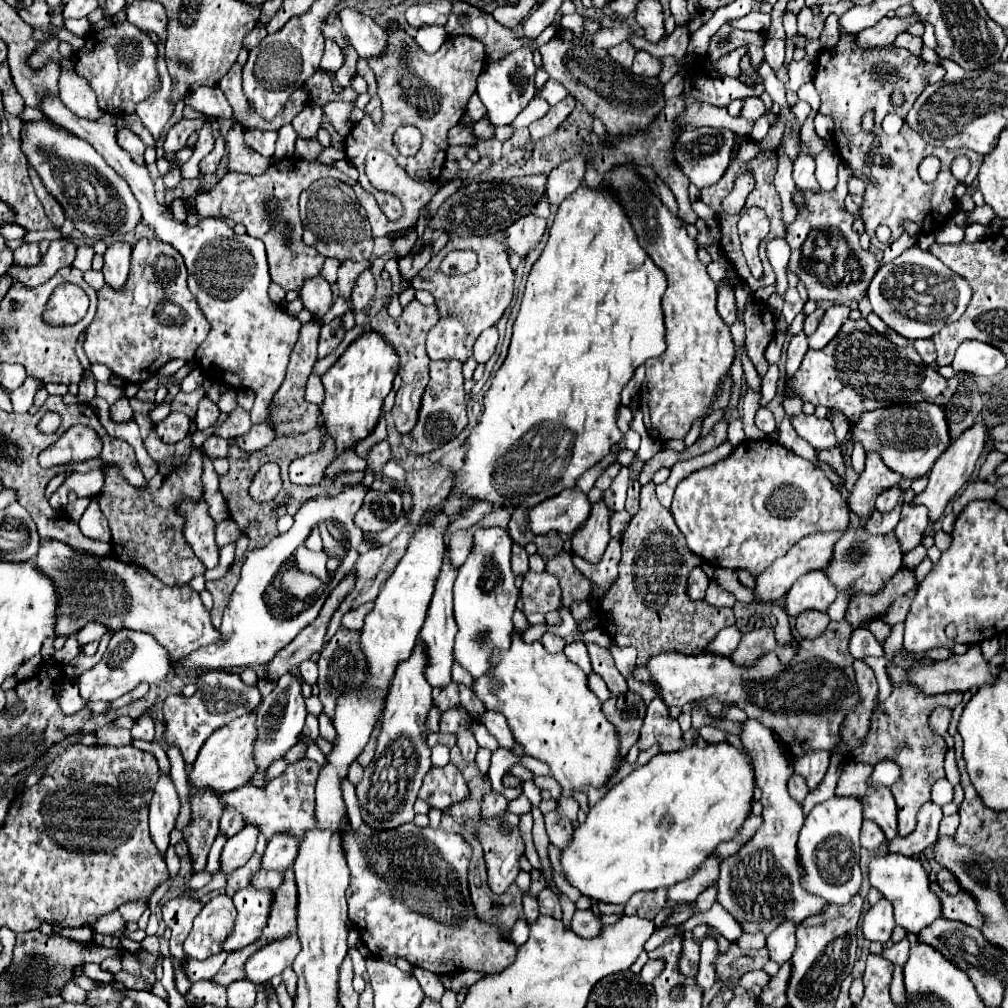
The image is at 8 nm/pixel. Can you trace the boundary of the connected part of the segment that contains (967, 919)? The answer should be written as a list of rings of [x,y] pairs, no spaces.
[[[934,882],[930,890],[942,902],[942,918],[946,918],[946,920],[958,920],[958,922],[964,922],[964,924],[974,926],[974,928],[982,926],[982,918],[976,912],[976,902],[974,902],[974,898],[970,894],[960,892],[956,896],[948,896],[948,894],[944,894],[938,888],[938,882]]]

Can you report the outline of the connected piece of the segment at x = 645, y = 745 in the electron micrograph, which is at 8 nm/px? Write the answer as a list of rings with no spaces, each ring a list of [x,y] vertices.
[[[652,698],[652,702],[648,704],[638,748],[648,750],[654,744],[660,746],[662,754],[680,752],[686,748],[686,744],[682,742],[682,730],[678,726],[678,720],[670,718],[668,706],[664,702],[660,702],[660,698]]]

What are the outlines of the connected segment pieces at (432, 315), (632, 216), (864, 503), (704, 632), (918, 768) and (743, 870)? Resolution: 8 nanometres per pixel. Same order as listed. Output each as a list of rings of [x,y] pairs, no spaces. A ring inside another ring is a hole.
[[[412,300],[402,316],[398,320],[390,318],[386,310],[380,310],[372,320],[370,320],[370,326],[374,332],[378,332],[380,336],[384,336],[384,340],[388,344],[394,346],[398,358],[400,358],[400,368],[398,368],[398,374],[402,376],[402,386],[396,394],[396,404],[392,408],[392,416],[394,416],[394,422],[396,422],[396,430],[400,434],[408,434],[412,432],[412,428],[416,426],[416,416],[418,416],[418,410],[420,410],[420,398],[424,394],[424,388],[428,384],[428,356],[424,352],[424,338],[428,334],[428,330],[434,326],[434,322],[438,322],[439,314],[436,306],[423,305],[418,300]]]
[[[626,164],[616,166],[610,172],[610,178],[602,182],[610,192],[616,194],[618,202],[624,206],[624,212],[628,214],[628,220],[642,244],[642,248],[648,252],[652,262],[666,274],[668,286],[662,298],[662,310],[664,310],[664,322],[666,322],[666,352],[654,360],[648,360],[646,376],[640,388],[640,410],[644,412],[644,424],[648,428],[648,434],[656,440],[674,440],[684,438],[692,426],[692,422],[702,416],[710,402],[716,396],[716,388],[720,380],[726,376],[726,372],[732,366],[734,360],[734,344],[730,336],[730,328],[720,320],[716,314],[716,284],[706,272],[706,266],[698,260],[696,242],[688,236],[686,226],[680,218],[676,218],[658,198],[658,188],[654,182],[648,182],[642,174],[640,166]]]
[[[870,452],[866,456],[866,468],[860,474],[856,486],[852,488],[852,492],[848,496],[850,512],[854,512],[860,518],[868,518],[874,510],[874,502],[876,502],[878,494],[892,488],[900,480],[902,480],[900,474],[894,474],[892,470],[888,470],[884,466],[882,458],[874,452]]]
[[[654,482],[642,486],[640,494],[640,510],[638,514],[630,520],[628,530],[622,536],[622,560],[618,566],[618,578],[610,586],[610,590],[604,594],[600,600],[598,616],[600,624],[608,632],[608,636],[618,644],[618,646],[636,646],[638,650],[638,676],[646,680],[644,664],[648,658],[660,654],[660,652],[682,652],[682,654],[702,654],[704,646],[726,626],[734,624],[734,614],[732,608],[714,608],[706,604],[704,600],[692,602],[686,596],[686,580],[692,568],[700,566],[702,560],[692,554],[686,546],[684,536],[680,534],[678,526],[674,524],[672,514],[660,504],[660,500],[654,494]]]
[[[892,684],[892,694],[872,714],[866,742],[854,750],[854,762],[876,764],[882,760],[894,760],[900,766],[900,782],[890,788],[898,804],[898,836],[908,836],[914,830],[916,814],[920,806],[930,800],[932,784],[944,776],[944,754],[948,748],[944,738],[930,728],[928,718],[938,706],[954,708],[960,702],[962,694],[958,692],[926,696],[922,690],[912,688],[912,684]]]
[[[756,720],[742,724],[742,744],[752,754],[756,786],[762,790],[762,826],[756,834],[720,864],[720,878],[716,882],[718,896],[716,902],[728,910],[744,932],[764,932],[766,936],[784,920],[800,924],[812,914],[822,914],[826,910],[826,900],[808,894],[800,884],[800,860],[798,860],[798,834],[804,826],[802,804],[796,802],[788,790],[786,782],[794,774],[790,758],[784,752],[780,738]]]

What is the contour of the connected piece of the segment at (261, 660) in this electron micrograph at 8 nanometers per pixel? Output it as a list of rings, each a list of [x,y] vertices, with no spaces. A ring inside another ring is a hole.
[[[356,484],[352,488],[344,488],[344,492],[340,492],[336,498],[314,498],[314,500],[308,500],[294,516],[294,528],[290,528],[286,534],[280,534],[278,538],[274,538],[268,546],[264,548],[258,548],[258,550],[252,550],[248,552],[248,556],[244,558],[244,564],[242,564],[242,574],[240,574],[240,580],[234,588],[234,594],[224,610],[224,616],[222,616],[222,624],[218,628],[220,636],[222,636],[222,644],[212,644],[212,646],[202,646],[200,650],[192,652],[190,656],[174,662],[174,666],[178,668],[180,664],[184,666],[190,666],[194,670],[224,670],[224,668],[244,668],[244,666],[268,666],[268,662],[276,656],[278,650],[282,650],[288,642],[292,642],[296,638],[296,634],[306,628],[320,612],[324,600],[328,598],[328,594],[334,590],[334,586],[342,580],[344,572],[348,568],[354,566],[356,562],[356,550],[358,546],[364,542],[364,536],[362,536],[362,530],[354,526],[354,514],[360,510],[360,502],[364,498],[364,494],[368,492],[368,488]],[[326,520],[336,520],[340,522],[344,528],[346,528],[346,542],[348,542],[348,550],[346,550],[346,556],[342,558],[338,570],[336,570],[336,576],[332,578],[332,582],[328,584],[328,588],[324,590],[322,596],[318,596],[314,600],[314,604],[306,606],[300,614],[294,614],[290,618],[276,618],[272,616],[270,608],[266,606],[264,602],[264,594],[266,594],[266,588],[272,584],[276,572],[294,556],[296,548],[302,546],[306,542],[306,538],[310,536],[312,528],[320,522],[326,522]]]

